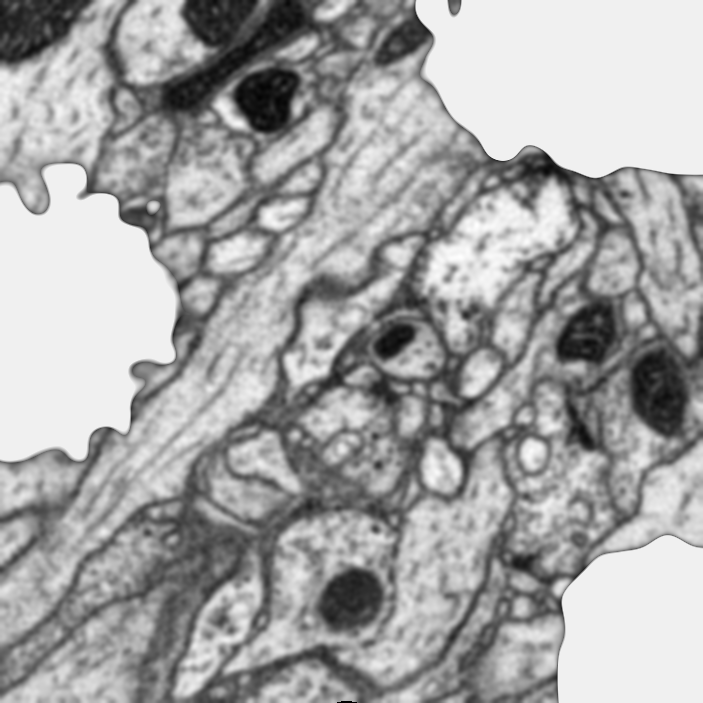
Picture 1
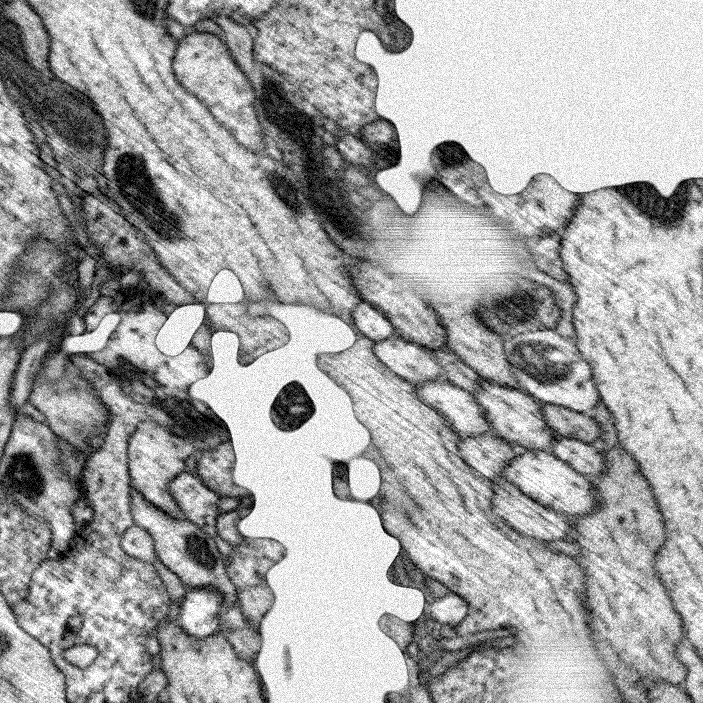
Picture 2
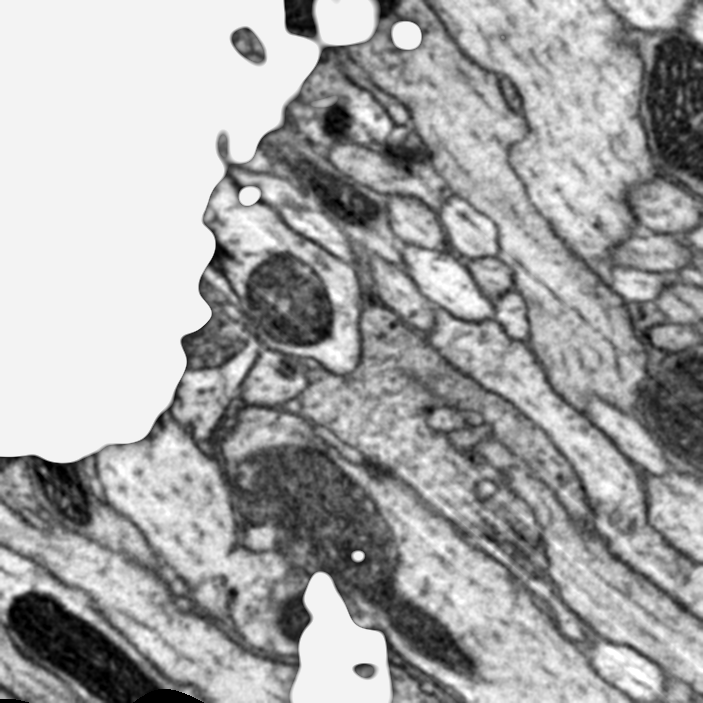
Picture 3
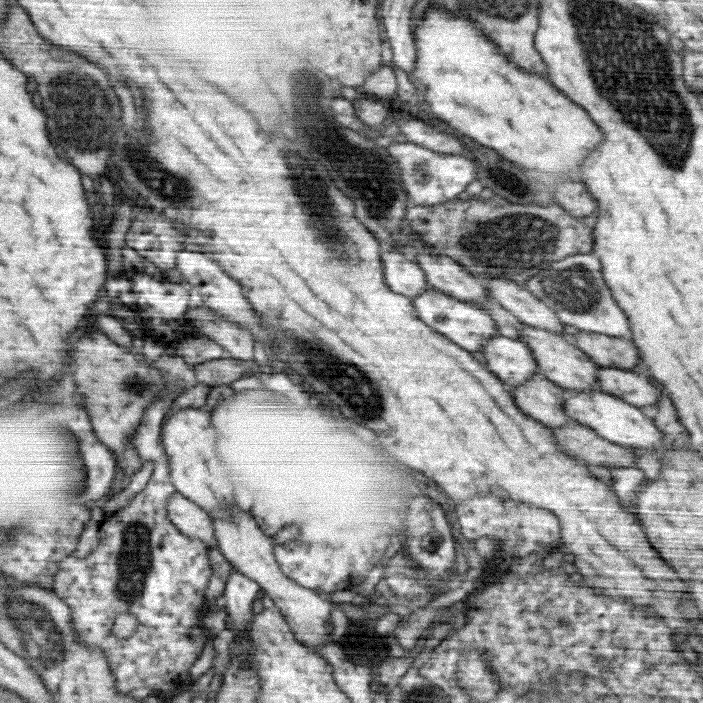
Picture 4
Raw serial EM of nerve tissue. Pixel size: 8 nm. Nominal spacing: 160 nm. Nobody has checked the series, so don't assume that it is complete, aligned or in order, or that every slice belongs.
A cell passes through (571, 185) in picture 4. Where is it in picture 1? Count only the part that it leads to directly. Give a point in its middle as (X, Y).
(127, 105)

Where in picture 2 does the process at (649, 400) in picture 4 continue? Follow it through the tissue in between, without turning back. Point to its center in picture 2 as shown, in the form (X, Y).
(585, 458)

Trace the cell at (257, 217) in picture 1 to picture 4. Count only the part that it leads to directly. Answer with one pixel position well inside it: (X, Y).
(467, 325)

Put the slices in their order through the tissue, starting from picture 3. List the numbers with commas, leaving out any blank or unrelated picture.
3, 1, 2, 4

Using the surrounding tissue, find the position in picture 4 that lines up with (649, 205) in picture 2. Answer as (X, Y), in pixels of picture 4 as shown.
(647, 123)

